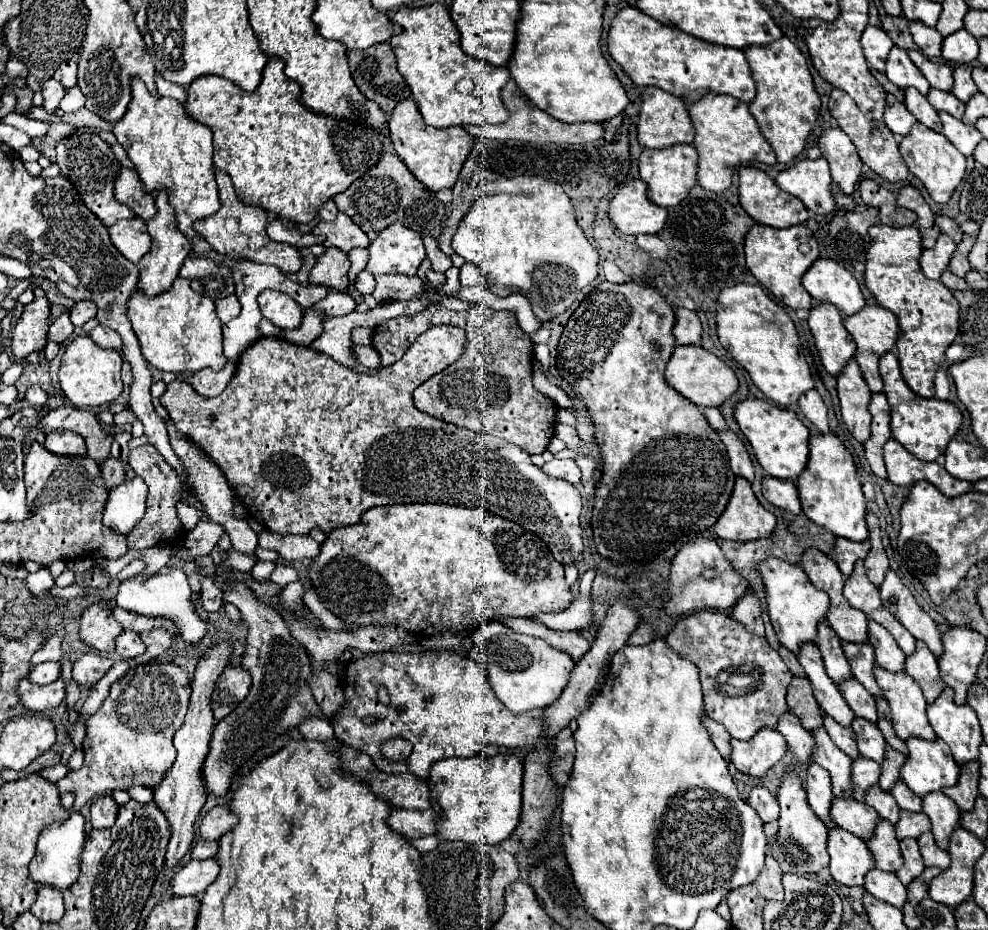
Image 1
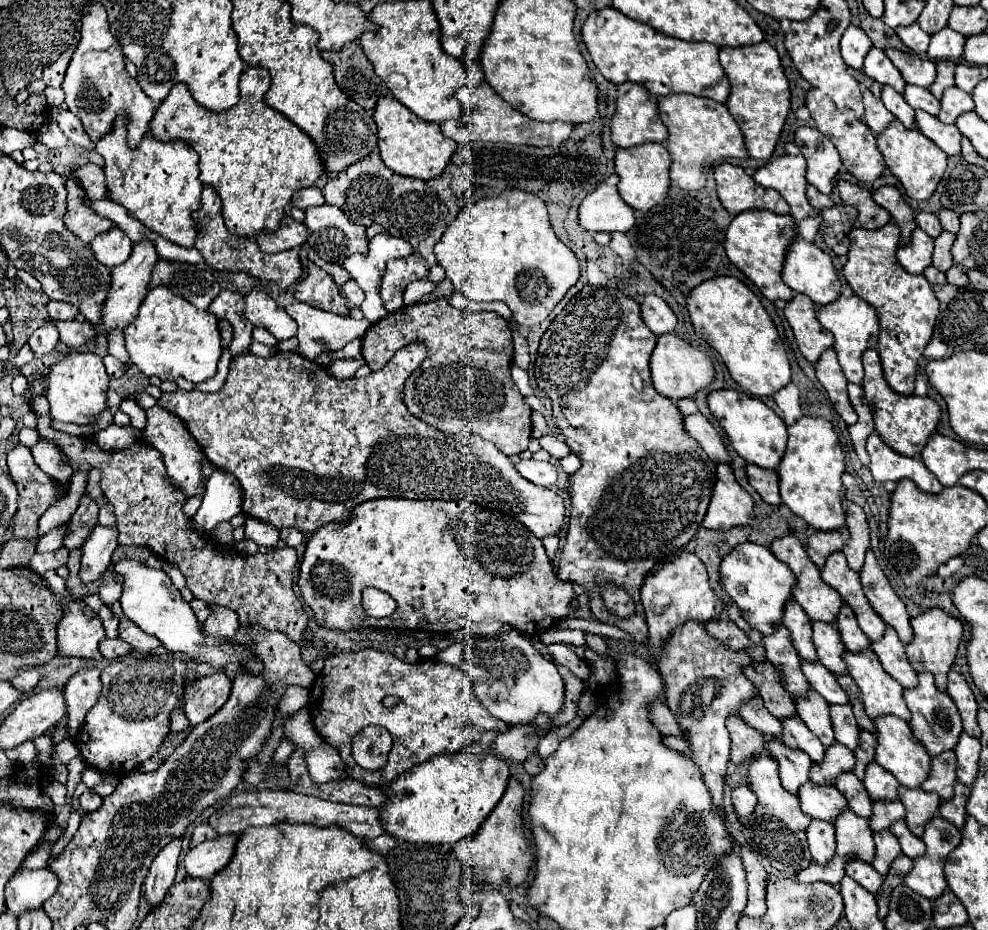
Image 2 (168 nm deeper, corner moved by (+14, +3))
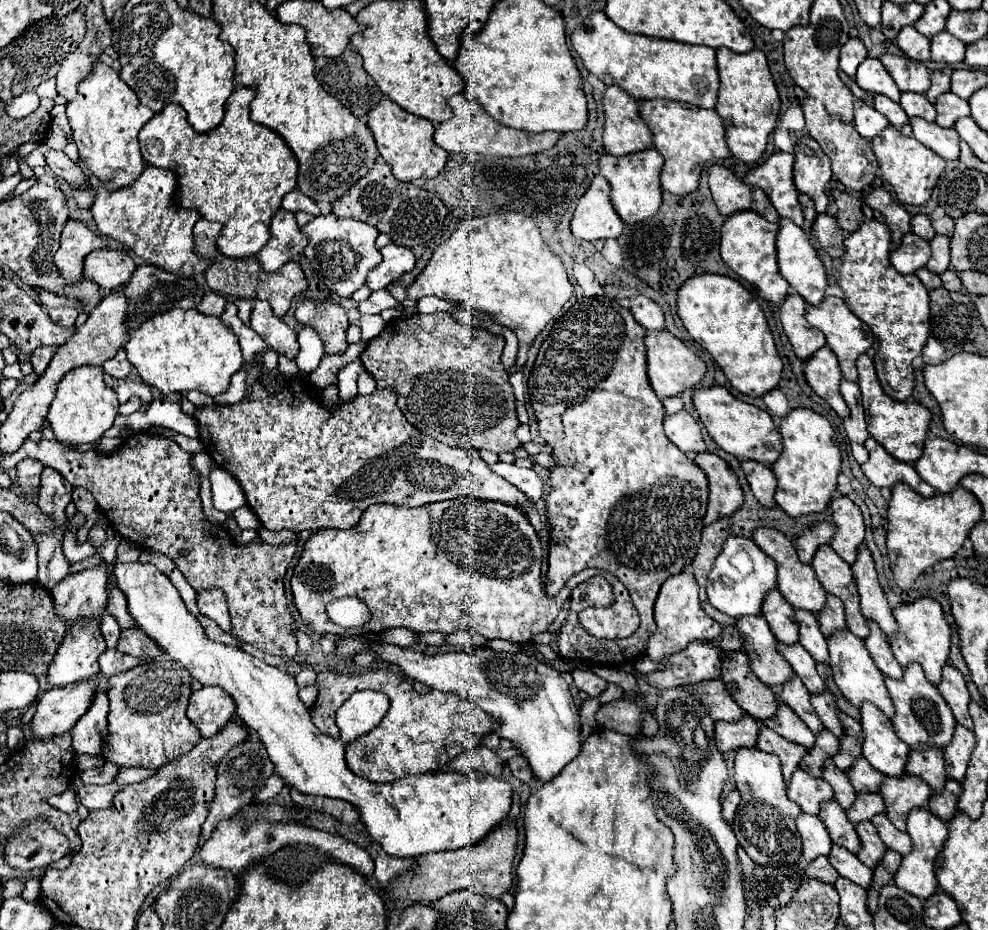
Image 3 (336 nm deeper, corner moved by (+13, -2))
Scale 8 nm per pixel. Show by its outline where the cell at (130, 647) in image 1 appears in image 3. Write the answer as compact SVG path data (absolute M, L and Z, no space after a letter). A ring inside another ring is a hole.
M105 650L101 656L99 656L99 666L101 666L101 672L105 676L115 676L115 674L121 674L133 666L137 666L141 660L139 658L133 658L129 654L123 654L119 650Z

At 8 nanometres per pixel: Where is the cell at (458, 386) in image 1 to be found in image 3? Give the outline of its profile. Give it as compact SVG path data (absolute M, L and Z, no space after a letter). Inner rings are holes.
M449 312L437 314L411 314L399 316L387 322L379 336L375 336L361 354L361 362L367 372L375 378L377 388L395 388L397 406L405 418L423 434L447 444L461 448L489 450L495 454L515 452L521 446L515 430L519 418L515 410L515 396L509 384L509 374L501 364L501 352L505 338L491 334L485 328L469 328L455 320Z

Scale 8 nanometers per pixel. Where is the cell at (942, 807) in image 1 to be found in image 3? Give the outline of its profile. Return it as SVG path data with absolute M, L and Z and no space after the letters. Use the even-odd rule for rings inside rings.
M907 774L903 778L885 778L881 786L881 796L885 798L887 806L887 818L899 830L905 830L907 816L913 808L927 806L931 794L933 790L925 782Z

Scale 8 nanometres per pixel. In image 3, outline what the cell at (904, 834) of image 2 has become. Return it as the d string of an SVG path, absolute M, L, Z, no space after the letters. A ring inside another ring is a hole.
M885 814L875 816L875 818L873 818L873 824L875 824L875 828L877 828L881 840L885 842L885 846L887 846L889 850L899 852L901 856L907 856L907 854L913 850L913 842L909 840L909 834L897 830Z

